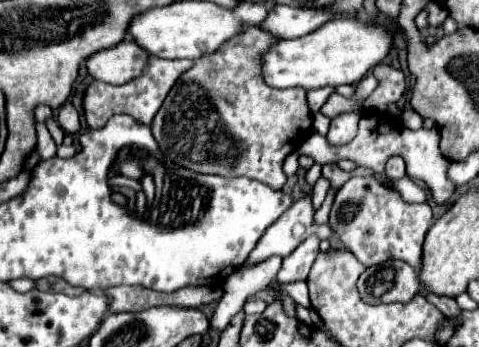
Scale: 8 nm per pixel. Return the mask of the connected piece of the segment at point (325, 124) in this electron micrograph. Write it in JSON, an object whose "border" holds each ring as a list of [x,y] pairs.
{"border":[[[320,112],[313,115],[313,125],[312,127],[315,129],[317,133],[322,136],[326,136],[329,130],[331,119],[324,116]]]}

